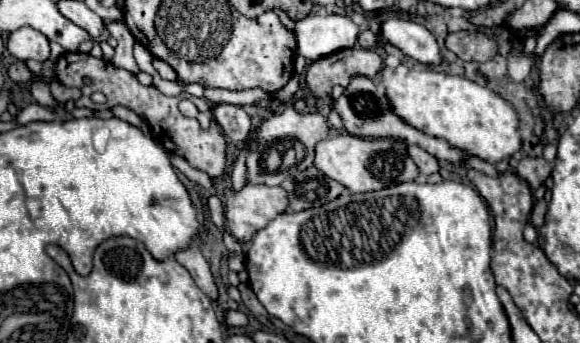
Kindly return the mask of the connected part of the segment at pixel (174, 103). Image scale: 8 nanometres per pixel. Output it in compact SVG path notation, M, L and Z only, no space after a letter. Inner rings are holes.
M63 53L59 59L57 59L57 65L55 65L55 75L57 79L67 85L67 87L79 87L83 91L83 97L81 97L81 107L87 107L87 109L93 109L93 111L99 111L99 109L111 109L115 105L123 105L123 107L129 107L133 109L139 117L147 119L151 131L155 133L153 137L159 139L163 143L165 149L169 149L171 153L177 153L181 157L185 157L195 169L201 169L205 173L209 173L211 179L223 175L223 169L225 169L225 163L227 163L227 143L225 143L225 137L219 129L219 125L215 121L211 121L211 127L207 131L203 131L199 127L199 121L197 119L191 119L191 117L185 117L181 115L179 111L179 103L183 99L189 99L197 105L199 111L209 111L209 103L205 99L199 99L199 97L193 97L193 95L179 95L179 97L167 97L163 95L159 89L155 89L153 85L145 87L137 81L137 77L125 69L117 69L115 65L111 65L109 61L105 59L95 59L93 55L89 53ZM89 77L91 79L91 85L85 85L83 79ZM93 91L101 91L107 101L103 105L95 105L89 97Z

